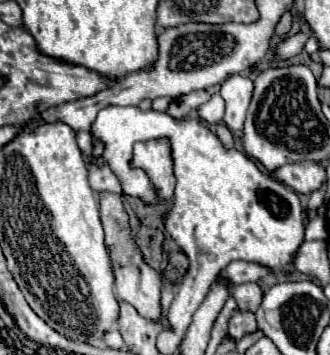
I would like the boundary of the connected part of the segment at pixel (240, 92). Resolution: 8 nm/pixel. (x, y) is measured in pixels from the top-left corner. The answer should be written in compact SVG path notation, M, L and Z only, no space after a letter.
M230 75L220 89L222 99L226 101L226 113L224 113L224 125L232 131L238 133L242 129L244 123L244 115L246 115L246 107L250 103L250 95L252 95L254 83L252 79L244 77L244 75Z

